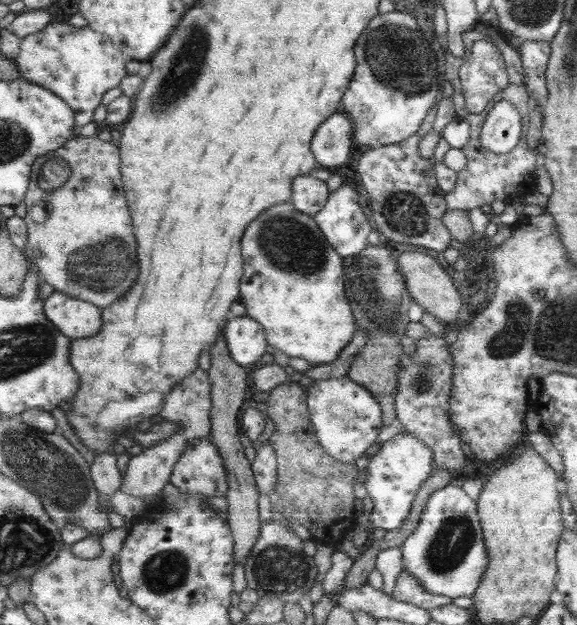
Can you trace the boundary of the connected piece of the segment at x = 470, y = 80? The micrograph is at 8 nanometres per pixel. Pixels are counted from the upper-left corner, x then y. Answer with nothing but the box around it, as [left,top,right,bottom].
[457,40,508,114]

